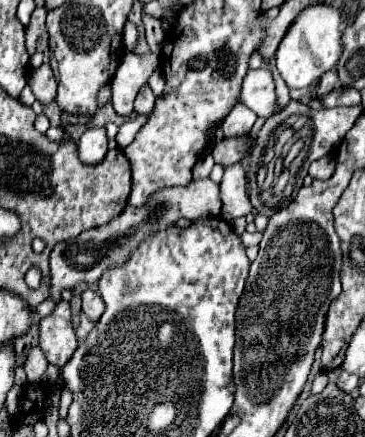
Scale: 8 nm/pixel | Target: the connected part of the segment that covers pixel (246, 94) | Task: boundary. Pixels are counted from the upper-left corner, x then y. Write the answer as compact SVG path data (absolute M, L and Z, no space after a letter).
M266 58L262 68L250 70L242 82L240 98L242 102L254 110L260 118L268 120L276 112L276 92L274 78L270 72L270 64L274 58Z

